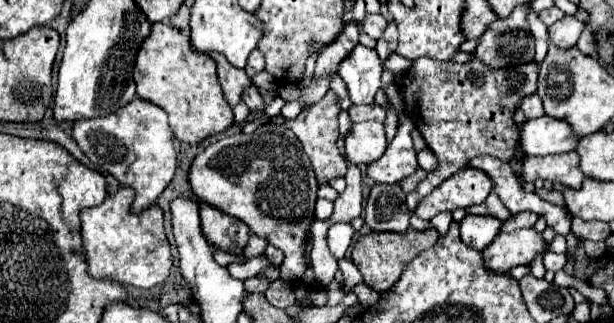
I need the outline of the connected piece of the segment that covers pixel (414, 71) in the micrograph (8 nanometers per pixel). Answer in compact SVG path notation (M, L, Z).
M418 58L400 76L398 88L404 98L404 112L414 118L426 146L432 148L440 160L440 168L426 176L414 192L408 194L406 202L412 212L416 212L418 202L440 186L454 172L468 166L468 160L490 154L504 162L510 162L518 148L518 130L514 126L514 110L520 106L522 98L536 94L538 66L536 62L516 64L510 68L492 68L482 60L472 60L468 64L438 62L432 58Z

